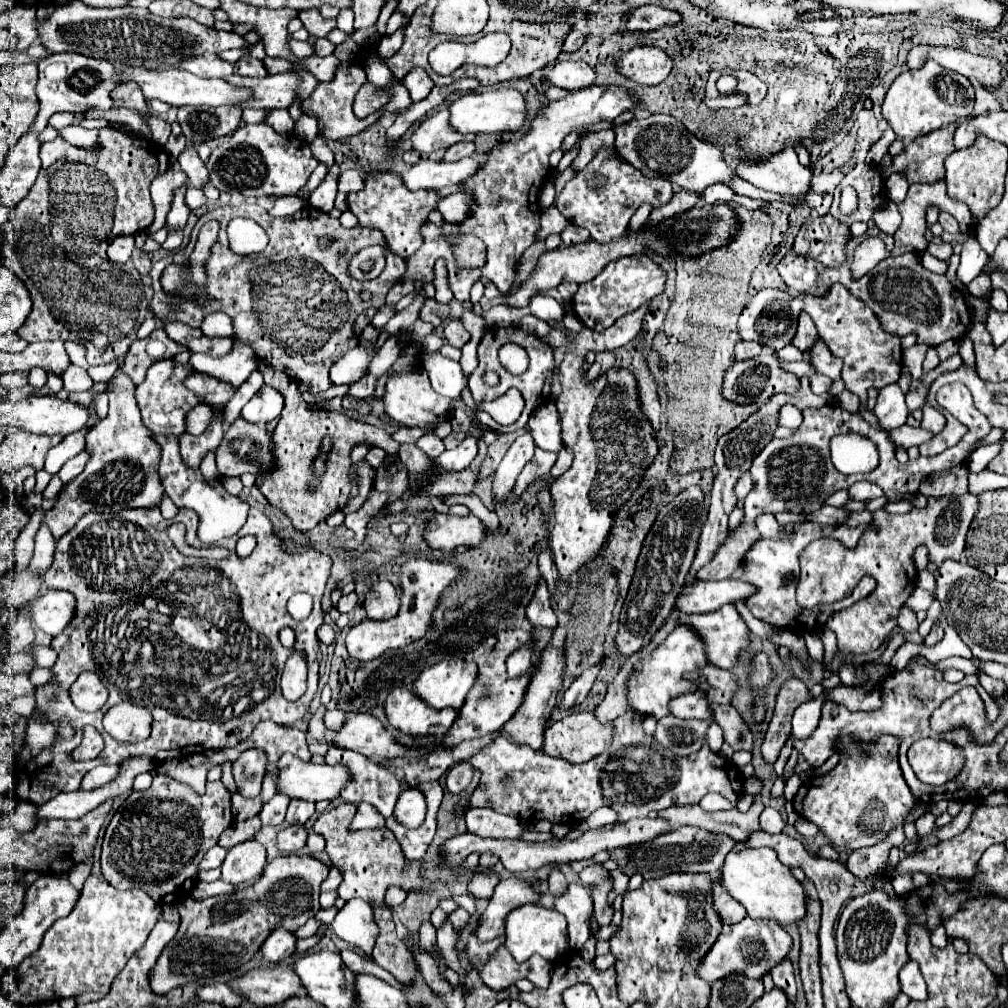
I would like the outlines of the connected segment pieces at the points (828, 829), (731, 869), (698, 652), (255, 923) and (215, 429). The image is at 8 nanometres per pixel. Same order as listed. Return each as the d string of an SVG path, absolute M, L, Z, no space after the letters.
M881 735L877 741L865 745L855 737L841 737L835 749L839 753L837 767L827 775L813 775L801 783L793 799L795 811L819 825L835 847L853 851L877 845L885 841L889 831L903 825L915 807L915 797L897 761L899 741L897 737Z
M743 849L743 851L729 851L725 857L723 869L723 885L729 895L733 895L755 919L775 919L779 925L799 923L807 913L807 893L801 881L793 877L787 865L777 859L773 849Z
M679 625L673 629L673 633L649 655L645 661L637 663L635 675L629 679L629 705L631 709L639 709L645 715L651 717L665 717L669 713L669 703L679 697L681 693L691 693L699 689L699 685L693 679L683 677L687 671L699 671L707 663L705 653L705 641L691 625Z
M283 855L275 857L265 873L261 875L259 881L253 885L235 891L231 895L217 895L217 897L207 897L203 901L195 899L183 899L177 909L181 913L181 927L173 941L163 949L157 969L153 969L153 991L155 993L169 993L175 987L181 987L185 983L193 983L199 979L211 979L215 975L223 973L233 973L241 965L245 965L261 947L261 943L277 929L283 927L287 931L297 931L301 925L305 925L311 917L317 915L319 911L319 885L327 877L329 867L325 867L321 861L313 859L311 855Z
M213 421L205 433L201 433L199 437L195 435L181 435L179 437L179 447L181 447L181 459L187 467L191 469L199 469L203 457L213 451L219 443L221 443L221 437L223 437L223 427L219 421Z

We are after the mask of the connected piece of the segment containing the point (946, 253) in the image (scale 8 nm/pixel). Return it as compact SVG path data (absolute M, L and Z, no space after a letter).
M929 243L925 251L927 251L927 253L931 253L933 257L937 257L937 259L943 259L943 261L947 261L947 259L953 255L953 247L951 247L949 243L943 243L943 245Z

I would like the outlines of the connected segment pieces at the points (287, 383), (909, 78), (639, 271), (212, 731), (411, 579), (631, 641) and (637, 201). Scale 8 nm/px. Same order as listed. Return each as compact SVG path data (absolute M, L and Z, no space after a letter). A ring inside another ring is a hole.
M259 363L259 369L261 369L261 375L265 377L265 383L275 387L283 395L285 407L283 407L281 419L271 435L271 453L275 459L273 471L259 475L257 487L261 489L261 493L267 497L267 501L271 505L279 507L291 519L295 529L305 533L349 501L349 493L355 485L355 477L351 471L351 467L353 467L351 449L355 445L373 443L381 449L385 449L387 455L395 455L399 449L399 443L393 441L385 429L373 427L359 419L353 419L345 413L337 413L337 411L311 413L305 399L301 397L301 393L295 387L297 383L291 377L287 377L281 371L275 371L273 367L269 367L265 363ZM325 437L331 439L331 449L327 453L325 473L319 475L317 471L313 471L313 461L317 459L317 455L323 453ZM311 481L317 481L317 487L309 487Z
M927 61L921 69L903 71L893 81L883 101L883 117L889 121L891 129L907 143L943 125L949 125L959 117L971 117L971 111L973 85L965 77L937 65L935 61Z
M647 255L621 257L617 261L611 261L595 279L579 285L579 291L573 297L573 309L585 327L593 331L603 331L609 325L613 325L619 317L651 301L655 293L663 289L663 285L665 273L653 259L649 259Z
M151 507L151 509L123 509L121 513L87 513L87 515L83 515L83 517L77 521L77 525L75 525L65 537L61 537L61 539L57 541L55 561L53 561L51 569L45 573L43 581L45 586L49 589L63 589L63 591L69 591L69 593L73 593L73 595L77 597L77 617L75 617L73 625L69 625L69 629L65 629L65 633L57 635L57 637L53 639L53 643L51 643L53 651L57 653L57 661L55 661L55 665L51 667L53 683L51 683L51 685L37 687L37 707L39 707L39 711L41 711L41 713L47 713L49 719L55 723L55 709L75 709L73 701L71 701L71 697L69 697L69 687L71 687L71 683L73 683L83 671L93 671L93 673L97 673L97 675L101 677L103 685L109 689L109 699L107 699L107 703L105 703L105 707L103 707L101 711L89 713L87 719L85 719L85 723L93 725L99 733L105 733L105 731L103 731L103 725L101 725L101 719L103 719L105 709L113 707L115 703L129 701L129 703L135 703L135 705L143 705L143 707L147 707L147 709L151 711L151 715L153 715L153 731L151 731L151 735L145 739L142 745L117 743L117 741L109 739L109 735L105 733L105 735L103 735L103 737L105 737L105 747L103 747L103 751L99 753L99 757L91 759L91 761L83 761L83 763L73 761L73 759L69 759L69 757L55 763L53 749L43 749L43 753L39 753L37 757L29 759L29 761L25 761L25 759L21 759L21 757L17 755L17 759L19 759L19 773L17 773L17 775L21 775L21 779L19 779L17 785L13 787L13 793L15 793L17 799L29 801L29 803L35 803L35 805L41 805L41 803L53 799L53 797L55 797L57 793L61 793L61 791L75 791L75 789L81 787L81 781L83 781L85 773L91 771L91 769L95 769L97 763L119 763L119 765L121 765L123 761L127 761L127 759L131 759L131 757L139 757L139 755L147 755L147 757L151 757L153 761L157 761L157 763L159 763L159 761L165 761L165 759L179 758L182 756L181 750L178 747L179 740L189 740L189 747L203 747L205 751L209 751L209 749L223 749L223 747L235 747L237 743L241 743L243 739L247 739L247 737L253 733L253 729L257 727L257 725L249 725L249 721L253 721L253 717L249 717L249 713L253 713L253 711L259 711L259 721L271 719L271 721L275 721L275 723L279 723L279 725L293 725L295 721L307 717L309 705L311 705L313 697L317 695L319 657L321 657L321 651L319 651L319 641L317 641L315 631L317 631L317 627L323 623L321 597L323 597L323 589L325 589L325 583L327 583L329 573L331 573L331 565L333 565L331 557L325 555L325 553L319 553L319 551L313 549L309 543L299 545L299 543L293 541L293 539L281 539L281 537L277 535L277 533L279 533L277 527L275 527L275 525L271 523L271 519L269 519L261 509L257 509L257 507L251 507L251 509L249 509L249 519L247 519L247 523L243 525L242 529L240 529L237 534L229 537L229 539L219 541L219 547L229 549L229 557L225 557L225 559L199 559L199 557L185 557L185 555L181 555L181 553L173 547L171 539L169 539L167 533L165 533L167 527L173 525L173 523L185 523L187 529L197 529L197 515L195 515L191 509L185 509L185 507L179 509L177 517L173 517L173 519L163 519L159 507ZM245 535L255 535L255 537L257 537L257 547L255 547L255 551L253 551L249 557L239 559L239 557L235 555L235 543L237 543L237 539ZM295 593L309 593L309 595L313 595L313 611L311 611L311 615L309 615L307 619L303 619L303 621L293 619L293 617L289 615L289 611L287 611L287 601L289 601L289 597L295 595ZM283 627L291 627L291 629L295 631L295 635L297 635L295 649L285 649L285 647L279 643L279 631L281 631ZM197 649L245 649L245 653L239 653L239 655L221 653L221 657L217 657L215 653L197 653ZM293 651L301 651L301 653L307 657L307 663L309 663L309 687L307 687L305 695L303 695L297 703L291 703L291 701L283 699L283 695L281 695L281 685L279 685L279 681L281 681L281 671L283 671L283 667L285 667L285 661L289 659L289 655L291 655ZM51 689L57 689L57 695L55 695L55 697L57 697L57 703L49 703L49 699L53 697L53 695L51 695ZM195 689L205 697L205 701L203 701L203 705L201 705L199 709L195 709ZM177 701L181 701L181 709L185 709L185 711L181 711L181 713L185 713L185 717L176 716L169 711L169 705L177 705Z
M409 559L407 563L403 563L403 567L401 567L403 593L401 593L399 615L389 621L363 619L361 623L353 625L345 637L349 655L355 657L357 661L371 661L387 651L407 645L413 639L421 639L431 621L431 613L435 609L437 597L455 579L455 575L457 575L457 567L453 563L431 563L427 559Z
M699 485L687 487L685 491L677 493L667 505L661 507L651 531L643 541L635 575L629 593L623 601L619 631L615 637L619 655L629 657L639 649L643 649L673 611L673 605L685 587L685 577L695 559L707 515L709 515L709 503Z
M601 149L595 159L563 187L555 205L573 225L589 229L591 239L603 245L625 235L629 219L633 217L639 205L649 203L655 209L667 205L671 197L673 189L669 181L649 179L633 165L621 161L613 151Z

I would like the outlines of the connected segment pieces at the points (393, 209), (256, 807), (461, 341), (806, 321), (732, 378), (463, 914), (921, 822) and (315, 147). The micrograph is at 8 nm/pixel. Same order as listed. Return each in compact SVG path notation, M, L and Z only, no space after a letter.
M371 171L365 177L365 189L357 193L349 193L347 197L349 211L359 219L359 225L379 229L385 235L389 249L401 259L409 259L423 245L421 227L427 225L429 213L437 209L439 201L441 201L441 195L437 191L429 191L429 189L409 191L403 179L389 171L377 171L377 173Z
M238 792L232 794L232 811L235 819L236 811L236 820L245 821L249 818L252 818L252 814L260 813L263 802L260 796L255 798L244 798Z
M451 319L443 327L443 343L449 343L453 347L463 347L469 341L469 331L463 327L459 319Z
M801 313L799 327L797 327L797 335L793 339L793 345L797 349L801 349L803 353L807 353L815 345L817 339L819 339L819 335L817 335L817 329L815 329L811 317L805 317L805 313Z
M763 351L759 357L753 357L749 361L735 361L735 365L729 369L729 373L723 381L725 397L729 397L737 403L765 403L775 393L795 395L801 387L799 377L785 371L779 363L781 363L781 359L773 351Z
M457 907L451 915L449 915L449 919L451 919L451 923L453 923L453 927L455 927L455 931L459 931L465 923L467 923L467 919L469 919L469 913L463 909L463 907Z
M925 813L925 815L921 815L917 821L915 821L915 825L917 825L917 837L919 839L925 839L929 833L933 833L935 831L935 815L933 813Z
M317 137L309 147L311 147L313 155L315 155L319 161L327 163L329 167L333 165L333 153L331 153L331 149L327 147L327 143L326 141L323 141L323 138Z

